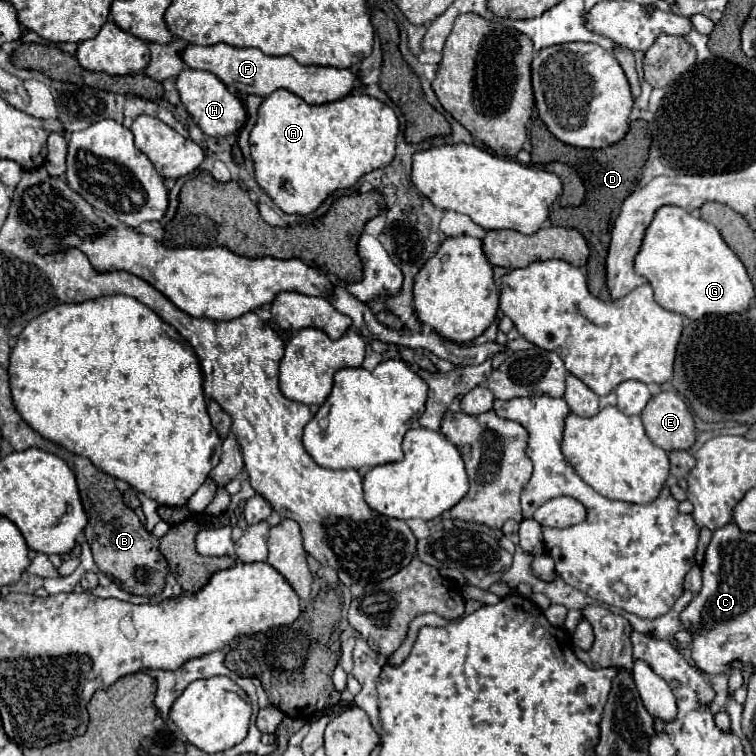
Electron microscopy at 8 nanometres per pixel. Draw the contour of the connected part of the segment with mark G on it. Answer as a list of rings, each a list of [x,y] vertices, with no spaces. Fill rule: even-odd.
[[[665,205],[655,213],[655,219],[645,233],[641,251],[635,257],[635,273],[643,275],[651,283],[655,291],[655,301],[663,309],[685,315],[693,321],[711,313],[745,313],[755,297],[755,289],[747,275],[745,265],[725,245],[717,229],[711,223],[697,219],[691,213],[683,211],[681,207],[673,207],[673,205]]]

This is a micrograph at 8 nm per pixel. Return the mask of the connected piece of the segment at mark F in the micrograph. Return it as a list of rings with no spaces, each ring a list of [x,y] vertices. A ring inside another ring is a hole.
[[[225,43],[219,45],[209,45],[209,47],[199,47],[199,45],[189,45],[183,51],[183,61],[191,69],[201,69],[217,75],[227,87],[247,93],[247,95],[259,95],[259,97],[269,97],[277,89],[287,89],[301,97],[309,105],[325,105],[339,101],[347,97],[351,91],[363,91],[363,81],[357,73],[351,69],[335,69],[335,67],[315,67],[315,65],[299,65],[291,55],[283,57],[271,57],[261,53],[259,49],[237,49]]]

